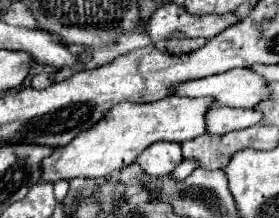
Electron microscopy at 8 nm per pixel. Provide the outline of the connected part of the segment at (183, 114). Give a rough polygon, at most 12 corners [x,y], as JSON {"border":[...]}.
{"border":[[212,98],[118,104],[44,160],[48,182],[110,176],[154,142],[206,134]]}

